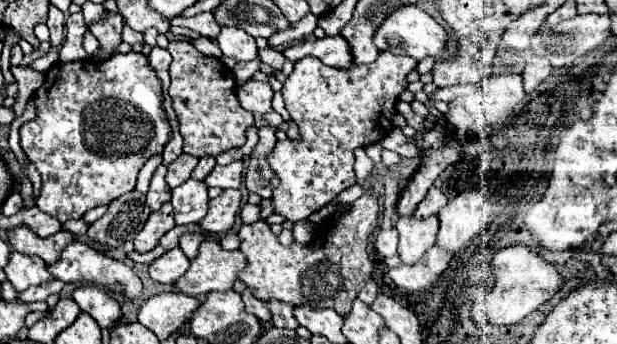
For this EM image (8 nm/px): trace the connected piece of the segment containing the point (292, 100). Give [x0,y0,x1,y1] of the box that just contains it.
[269,51,417,221]

